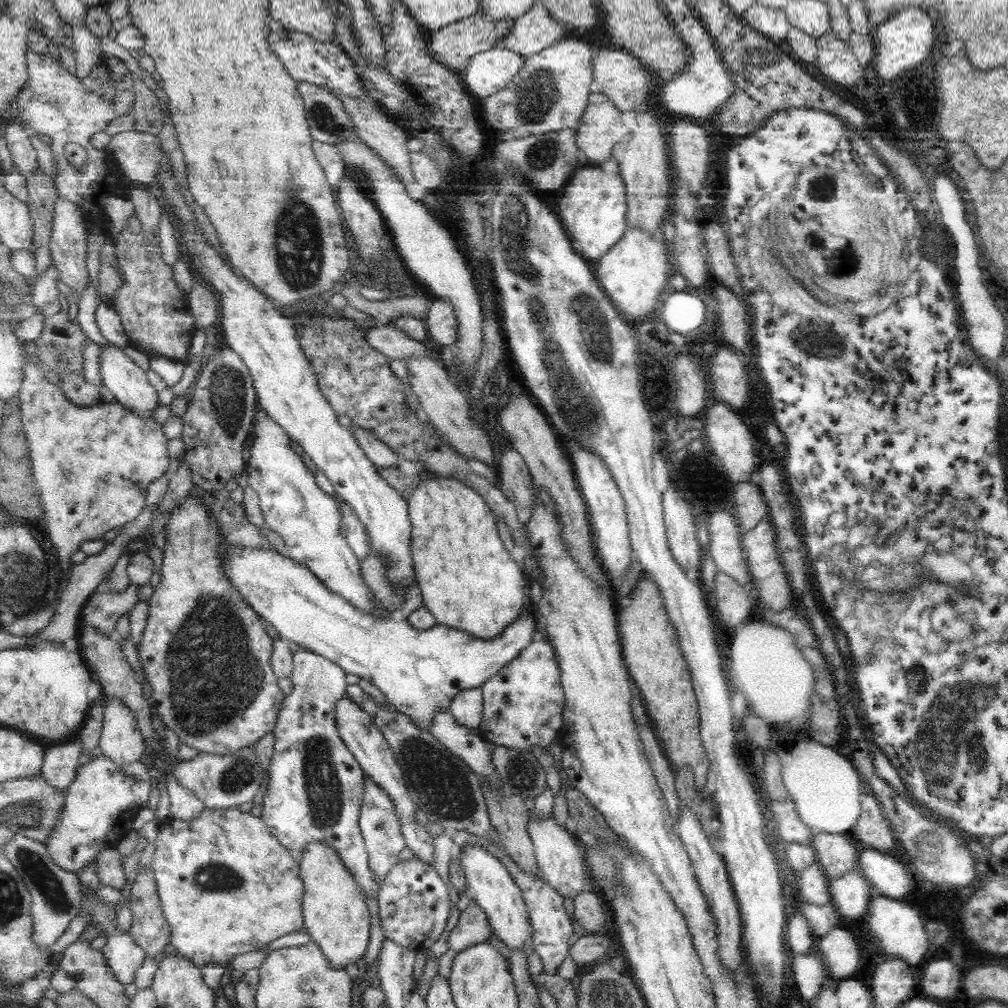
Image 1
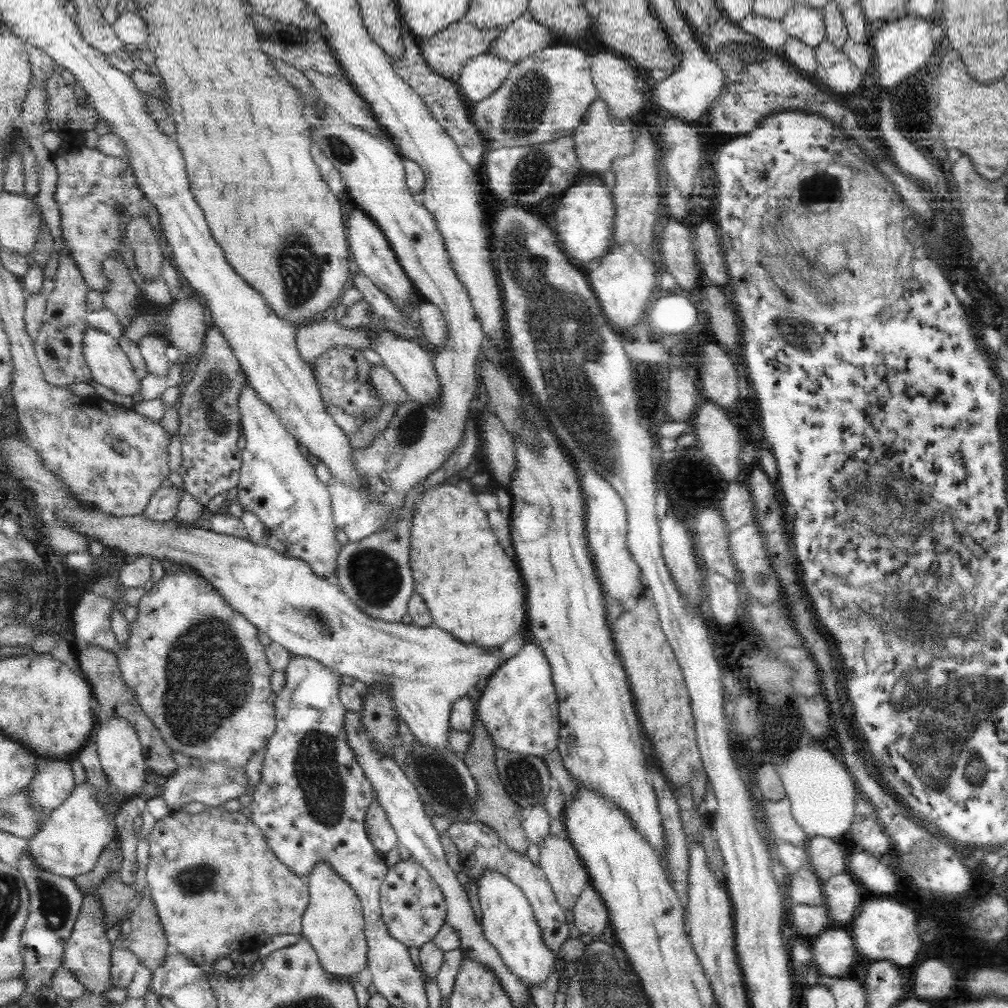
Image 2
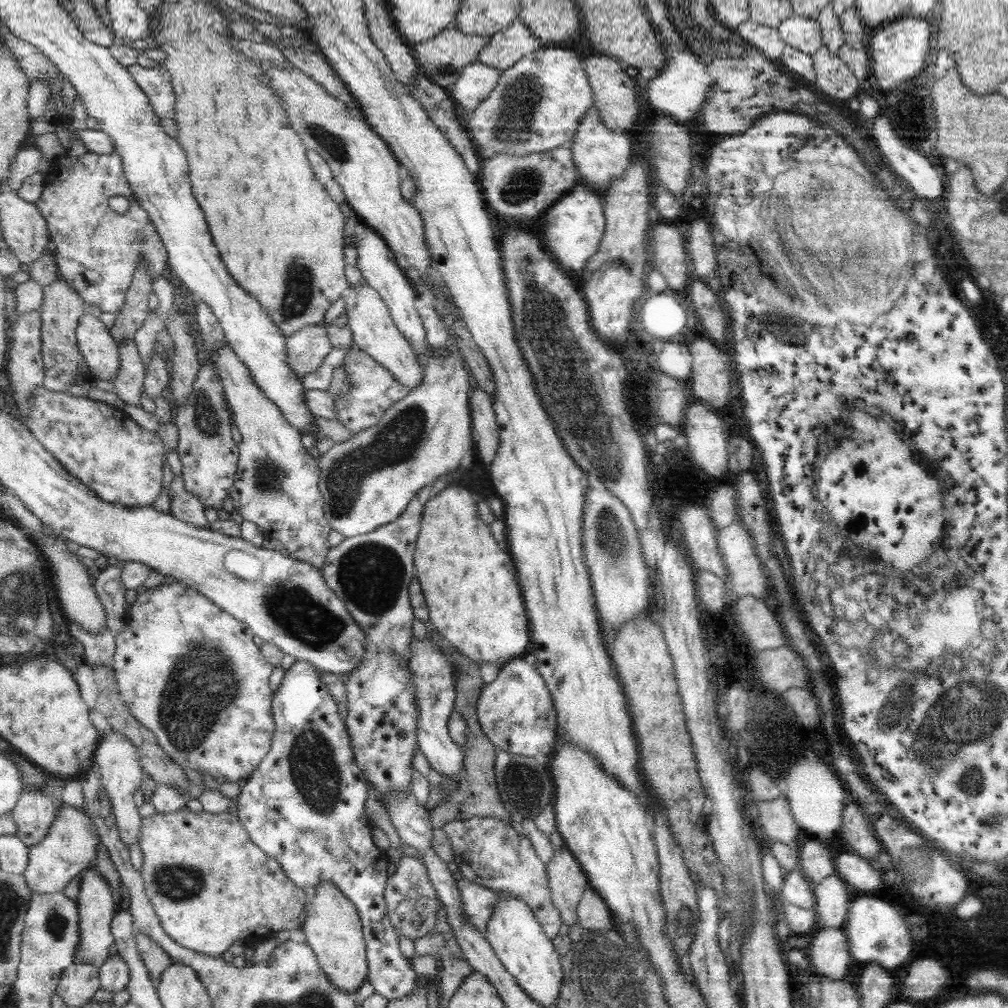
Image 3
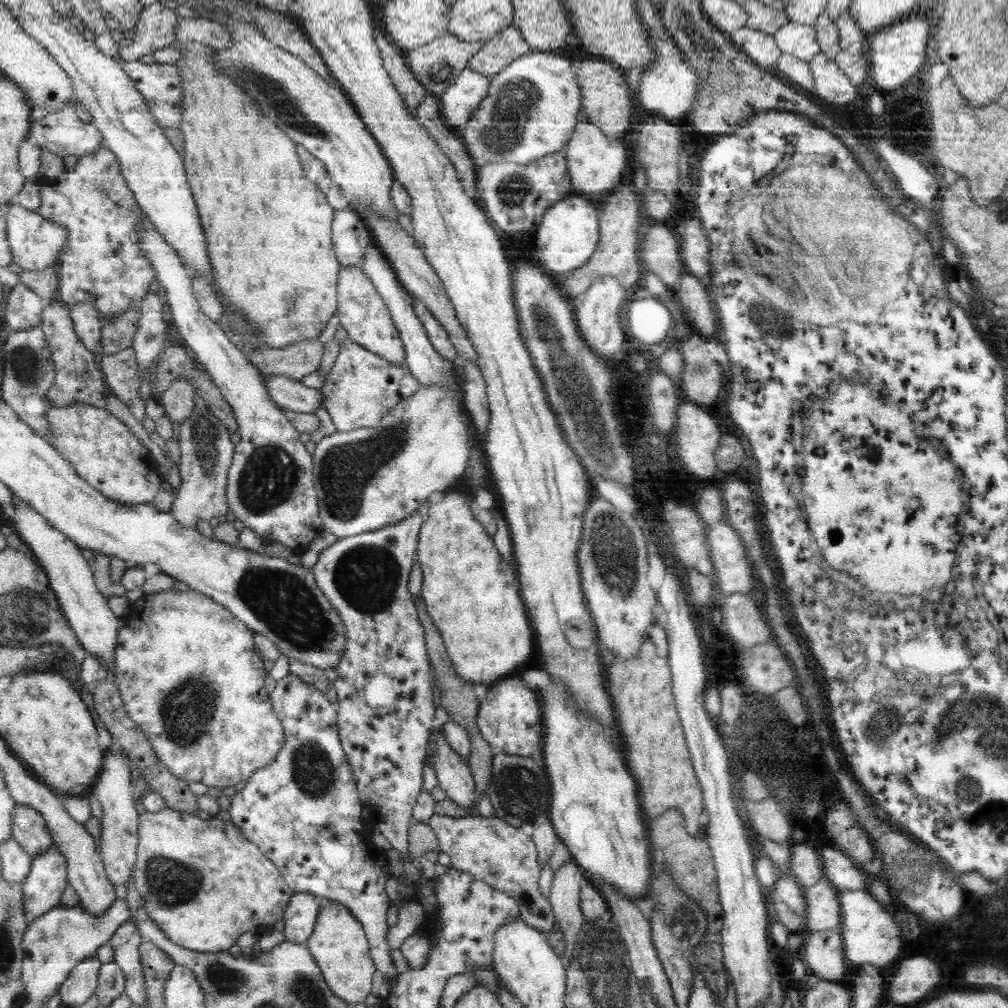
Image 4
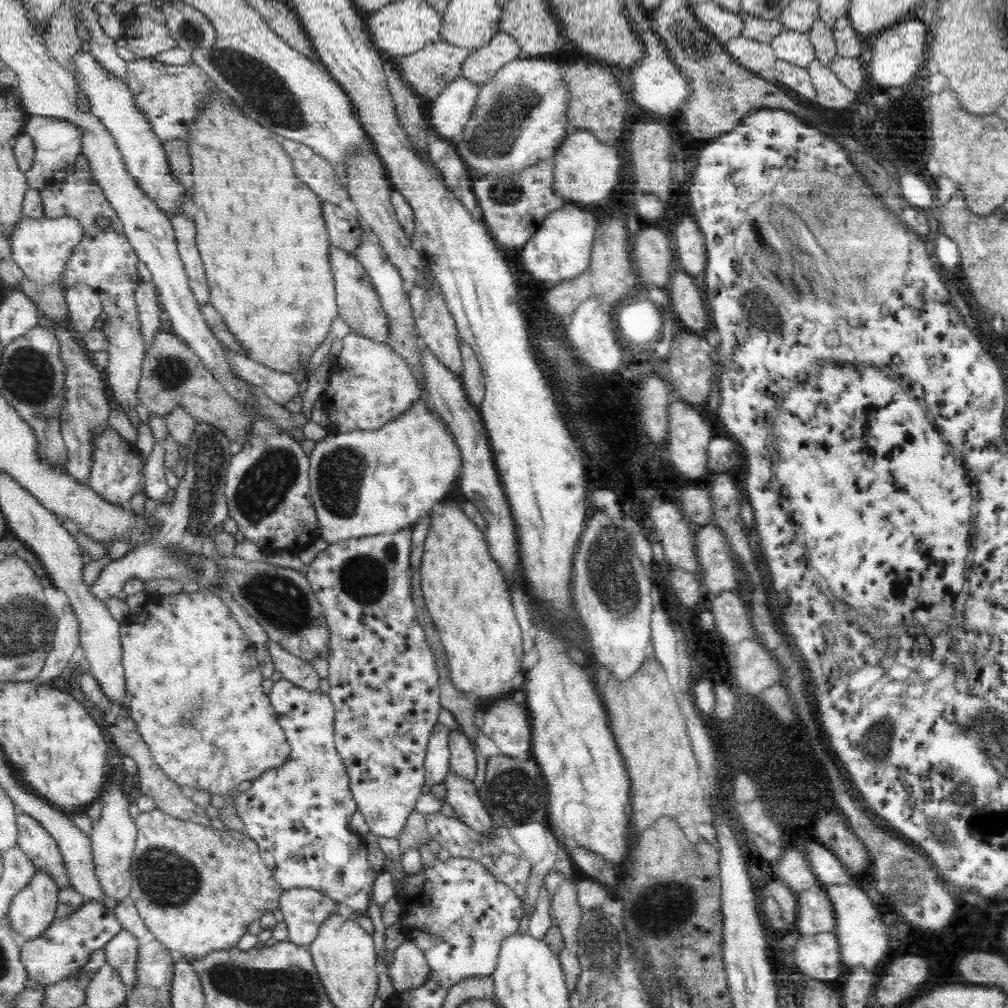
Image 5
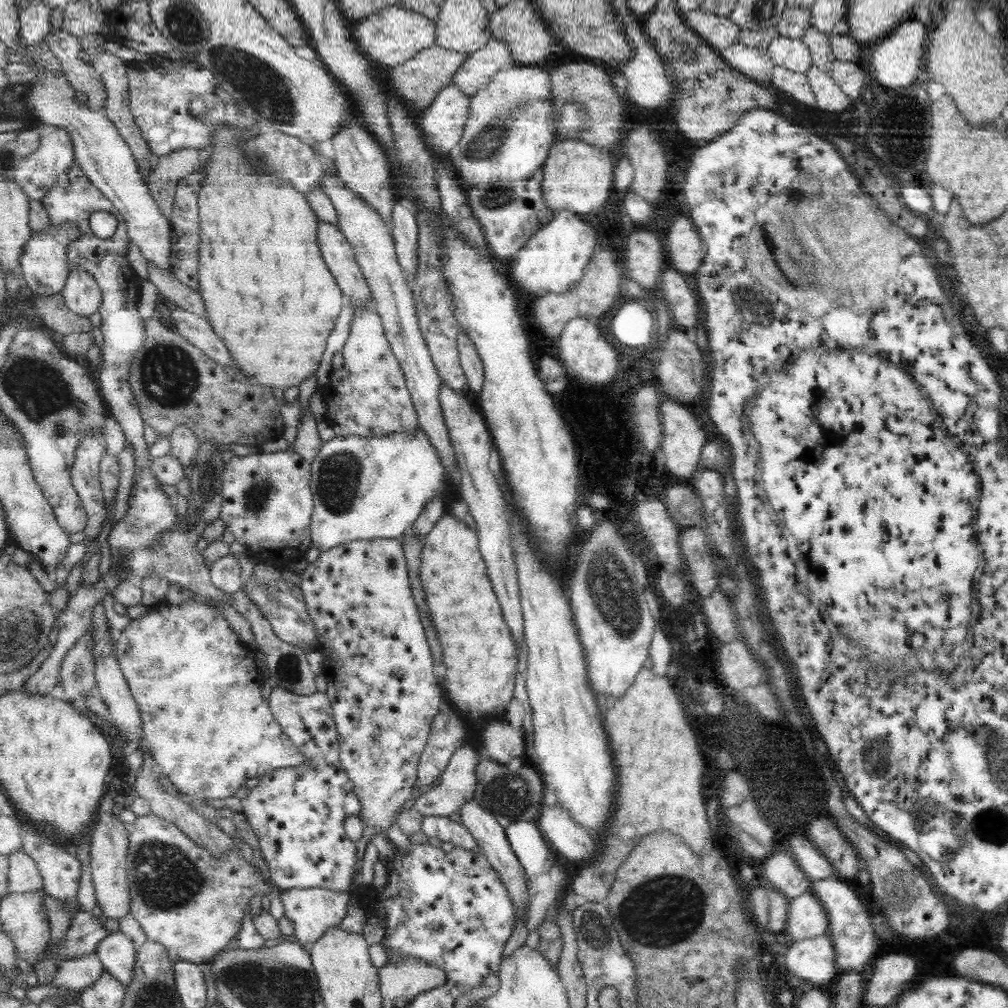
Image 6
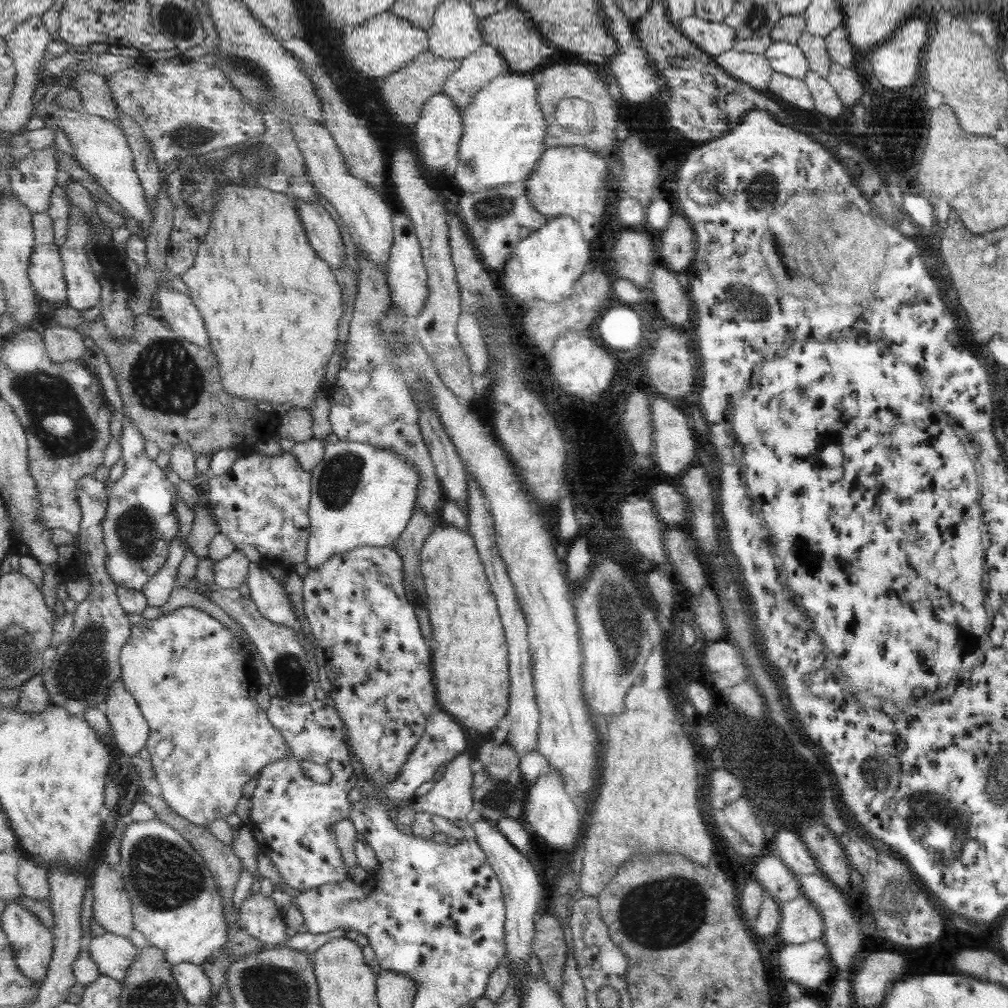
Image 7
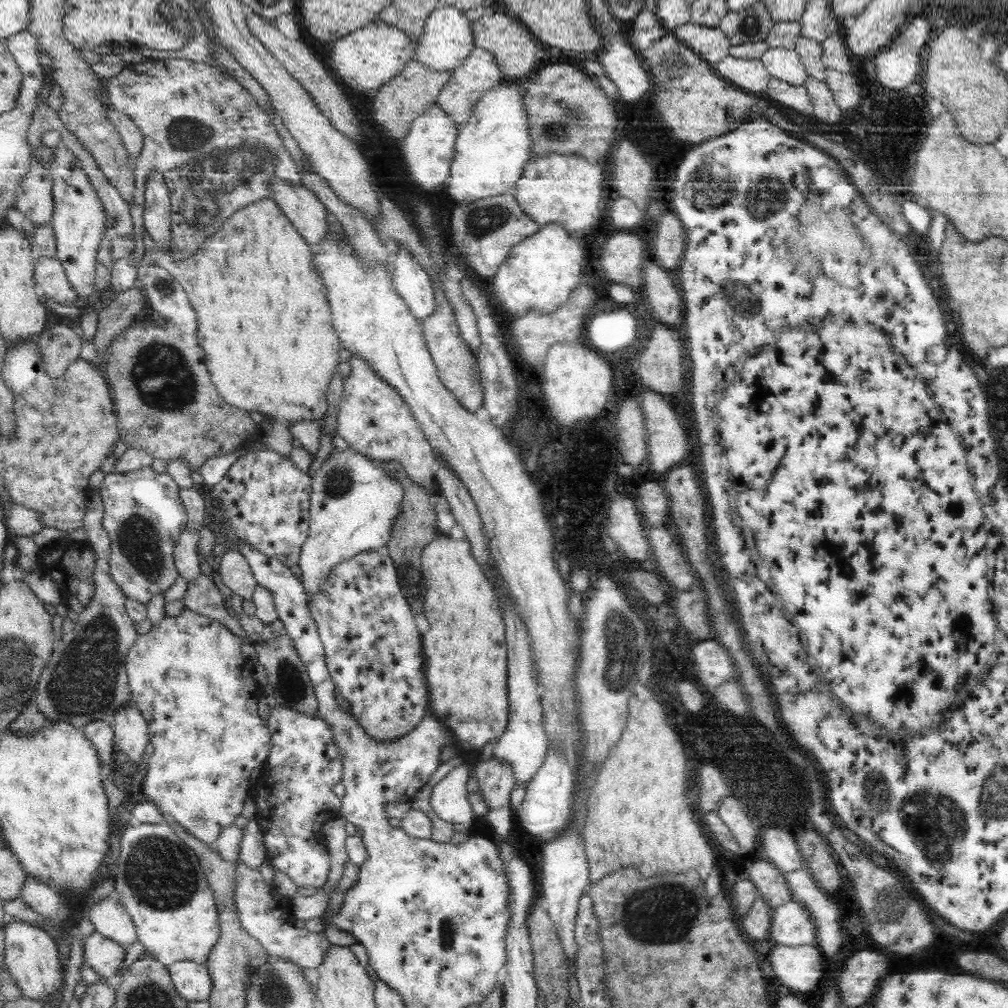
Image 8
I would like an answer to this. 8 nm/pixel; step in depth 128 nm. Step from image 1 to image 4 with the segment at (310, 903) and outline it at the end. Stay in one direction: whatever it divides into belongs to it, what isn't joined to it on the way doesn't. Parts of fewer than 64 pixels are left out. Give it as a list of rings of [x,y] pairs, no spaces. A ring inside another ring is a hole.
[[[326,900],[319,913],[318,924],[309,940],[311,953],[323,971],[327,984],[336,995],[343,998],[350,1007],[363,1003],[369,993],[374,993],[373,976],[377,972],[370,942],[363,923],[351,912],[348,906],[336,900]]]

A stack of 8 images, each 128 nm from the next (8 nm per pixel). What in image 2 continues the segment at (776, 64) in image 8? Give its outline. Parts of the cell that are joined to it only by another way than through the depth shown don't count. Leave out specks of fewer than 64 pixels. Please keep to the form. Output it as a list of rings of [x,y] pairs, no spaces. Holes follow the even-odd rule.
[[[793,2],[780,21],[787,36],[797,38],[810,48],[815,48],[824,40],[823,15],[820,9],[810,7],[807,3]]]

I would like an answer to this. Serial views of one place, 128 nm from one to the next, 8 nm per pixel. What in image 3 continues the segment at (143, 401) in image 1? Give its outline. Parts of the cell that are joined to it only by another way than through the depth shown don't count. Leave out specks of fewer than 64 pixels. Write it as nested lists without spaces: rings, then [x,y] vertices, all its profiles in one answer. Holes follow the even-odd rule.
[[[88,312],[80,319],[76,335],[81,354],[98,380],[112,383],[119,376],[119,368],[122,366],[120,345],[99,317]]]

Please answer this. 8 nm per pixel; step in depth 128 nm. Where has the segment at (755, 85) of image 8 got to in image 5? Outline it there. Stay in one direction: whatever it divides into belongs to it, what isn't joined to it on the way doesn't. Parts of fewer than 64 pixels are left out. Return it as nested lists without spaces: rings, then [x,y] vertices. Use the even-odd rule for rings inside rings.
[[[743,35],[729,38],[724,43],[726,52],[734,58],[739,66],[749,69],[767,82],[776,82],[774,77],[774,62],[776,61],[769,43],[756,42]]]

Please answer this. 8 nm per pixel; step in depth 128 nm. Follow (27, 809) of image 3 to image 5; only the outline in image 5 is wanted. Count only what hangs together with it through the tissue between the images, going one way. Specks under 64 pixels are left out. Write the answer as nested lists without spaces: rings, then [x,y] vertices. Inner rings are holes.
[[[19,811],[18,815],[19,846],[31,859],[31,862],[41,869],[51,873],[57,879],[61,890],[71,888],[71,878],[67,872],[67,864],[57,842],[49,831],[30,814]]]

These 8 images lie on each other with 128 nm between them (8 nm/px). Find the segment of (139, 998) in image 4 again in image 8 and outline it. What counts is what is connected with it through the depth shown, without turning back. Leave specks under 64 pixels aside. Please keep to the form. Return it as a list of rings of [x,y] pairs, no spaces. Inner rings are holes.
[[[96,930],[85,937],[83,943],[84,962],[94,968],[105,980],[115,981],[127,958],[125,947]]]

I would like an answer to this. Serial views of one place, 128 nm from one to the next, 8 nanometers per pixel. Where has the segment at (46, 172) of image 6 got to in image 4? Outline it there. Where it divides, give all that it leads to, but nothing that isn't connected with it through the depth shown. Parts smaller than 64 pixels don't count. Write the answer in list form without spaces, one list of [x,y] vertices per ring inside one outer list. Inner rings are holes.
[[[75,98],[57,113],[53,113],[31,124],[27,138],[41,150],[58,156],[93,154],[106,146],[105,137],[93,122],[81,122],[74,114]]]

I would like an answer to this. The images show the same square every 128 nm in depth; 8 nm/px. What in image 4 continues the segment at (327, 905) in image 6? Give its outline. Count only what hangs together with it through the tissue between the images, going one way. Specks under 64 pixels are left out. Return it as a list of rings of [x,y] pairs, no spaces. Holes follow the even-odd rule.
[[[296,892],[291,898],[284,918],[286,940],[309,946],[311,935],[318,924],[319,913],[322,912],[323,901],[311,894]]]

